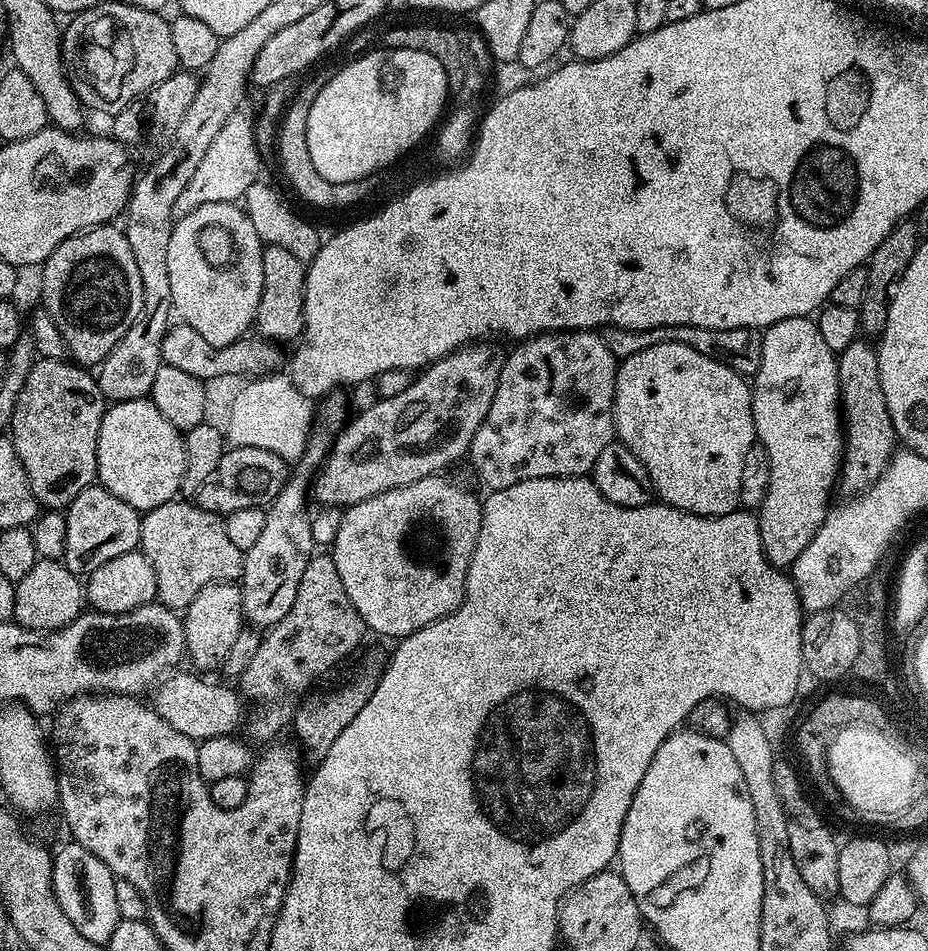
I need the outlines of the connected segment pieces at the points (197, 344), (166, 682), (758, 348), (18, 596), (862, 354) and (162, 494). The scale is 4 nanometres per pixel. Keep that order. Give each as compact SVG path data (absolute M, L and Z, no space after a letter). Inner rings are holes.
M181 323L179 327L182 332L180 360L172 356L176 346L176 330L172 328L163 336L160 357L163 363L174 367L176 370L185 371L190 377L205 381L214 378L214 376L240 373L249 378L256 378L267 375L279 367L277 365L280 362L280 354L275 349L277 347L262 338L252 340L250 336L246 336L225 347L215 348L210 342L207 342L206 338L202 338L202 334L198 333L198 330L194 330L189 324Z
M173 671L161 679L154 695L150 700L151 707L156 709L178 734L186 734L186 738L194 741L209 740L219 736L230 736L237 731L236 727L243 725L246 720L244 716L244 704L246 700L235 687L223 688L222 685L207 684L195 676L197 673Z
M679 324L665 328L651 328L650 330L626 330L625 328L605 328L599 333L602 342L606 342L606 350L616 357L617 361L630 358L650 346L658 346L662 342L678 342L698 350L698 354L714 358L745 378L755 377L758 366L762 366L763 335L754 328L731 328L730 330L714 330L702 326Z
M37 559L26 578L15 581L14 620L31 632L45 634L65 628L86 608L86 588L81 577L73 574L60 560Z
M858 338L838 356L842 419L846 425L838 488L847 494L865 492L871 484L876 484L898 448L898 437L890 422L890 410L886 410L886 398L882 394L876 348L867 342L867 339Z
M151 399L118 402L105 411L96 439L96 475L102 487L114 494L114 498L122 498L122 502L141 514L162 506L167 500L177 499L185 466L184 438L180 429L162 418Z

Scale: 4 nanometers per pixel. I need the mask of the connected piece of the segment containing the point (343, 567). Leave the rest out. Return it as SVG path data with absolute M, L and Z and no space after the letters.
M444 474L427 476L344 509L342 527L330 546L330 555L365 629L373 628L380 636L403 638L448 616L464 601L466 574L482 522L482 500L446 477Z

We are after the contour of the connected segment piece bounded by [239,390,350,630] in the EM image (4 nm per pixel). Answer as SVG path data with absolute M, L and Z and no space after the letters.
M333 390L319 401L319 427L321 424L330 433L316 430L308 437L304 453L295 461L284 489L267 505L266 522L258 542L254 542L254 546L244 553L244 573L239 579L244 618L257 629L267 630L290 614L290 606L294 606L294 597L298 594L298 582L302 582L302 573L306 570L306 562L310 562L317 551L314 534L310 534L310 481L328 456L333 434L338 433L349 419L349 397L340 392L343 391Z

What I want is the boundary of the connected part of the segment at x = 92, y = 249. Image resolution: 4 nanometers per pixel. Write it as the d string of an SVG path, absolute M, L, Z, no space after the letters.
M111 223L67 236L48 255L44 271L43 311L54 318L67 355L81 366L96 366L130 330L142 310L142 278L130 242Z

